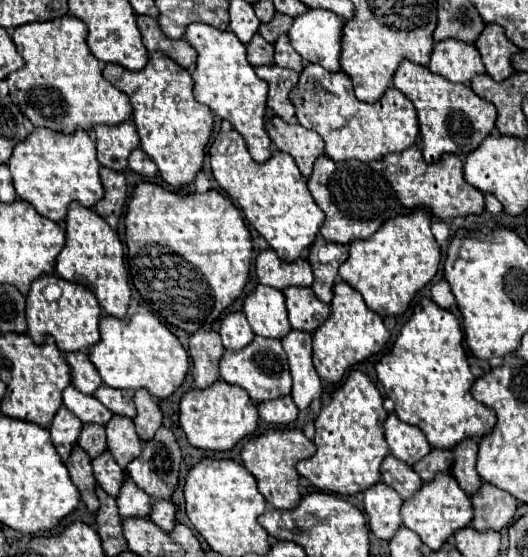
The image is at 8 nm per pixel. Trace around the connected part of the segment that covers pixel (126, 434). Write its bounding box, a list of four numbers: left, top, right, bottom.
[105,415,143,469]

